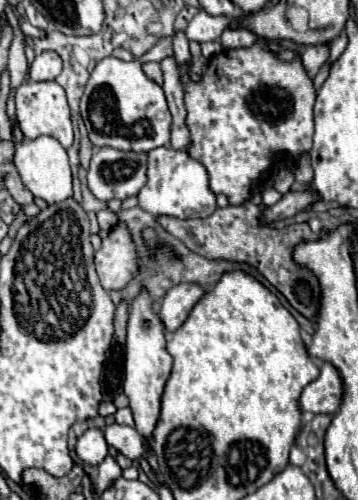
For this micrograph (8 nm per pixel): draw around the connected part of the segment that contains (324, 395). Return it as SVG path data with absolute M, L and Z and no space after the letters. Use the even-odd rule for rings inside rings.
M322 364L320 376L312 380L300 394L298 406L302 412L334 414L342 398L342 380L332 364Z

